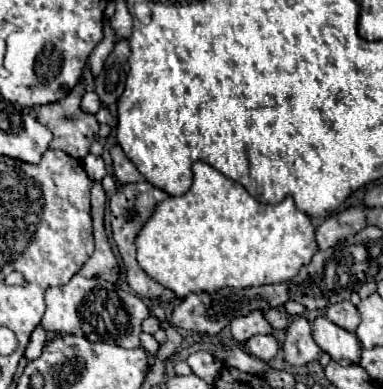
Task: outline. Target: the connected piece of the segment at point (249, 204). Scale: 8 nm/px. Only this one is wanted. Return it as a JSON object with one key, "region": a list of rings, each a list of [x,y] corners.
{"region":[[[204,161],[192,165],[192,187],[178,197],[168,197],[158,203],[154,217],[144,225],[138,235],[138,263],[148,277],[172,289],[180,299],[190,293],[214,293],[222,287],[252,287],[264,283],[278,283],[292,279],[302,265],[306,265],[318,251],[316,227],[312,219],[296,209],[294,199],[288,195],[280,203],[260,203],[240,183],[224,177]]]}

